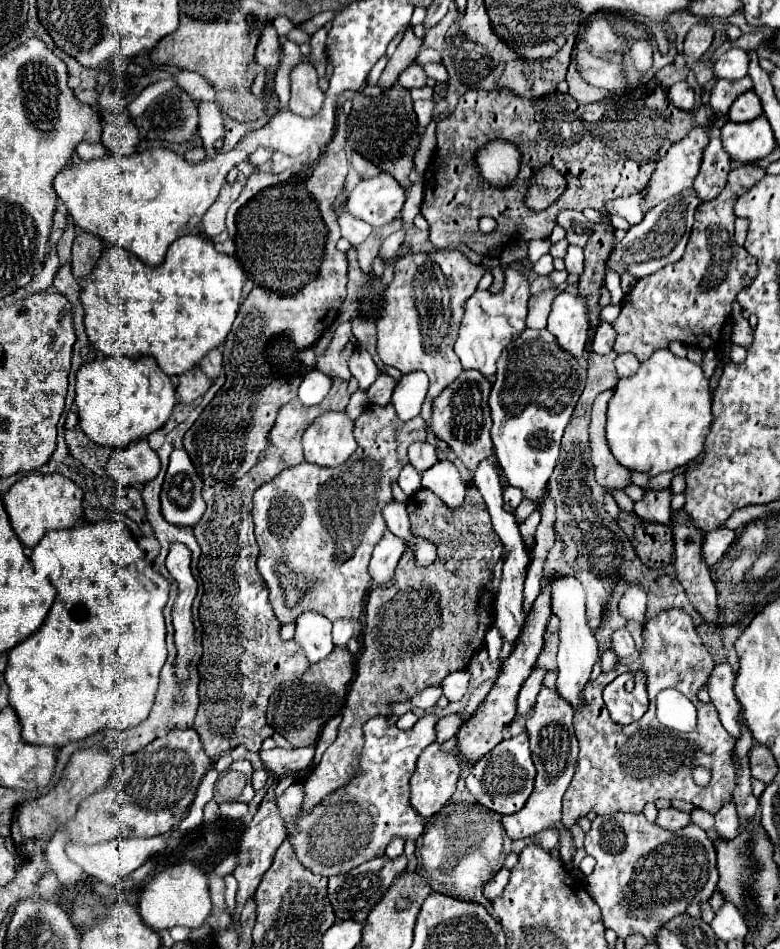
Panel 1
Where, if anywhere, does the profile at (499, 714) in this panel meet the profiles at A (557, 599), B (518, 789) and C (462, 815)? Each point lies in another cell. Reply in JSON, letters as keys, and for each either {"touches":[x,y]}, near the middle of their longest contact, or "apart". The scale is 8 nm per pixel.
{"A":{"touches":[549,595]},"B":{"touches":[489,750]},"C":"apart"}

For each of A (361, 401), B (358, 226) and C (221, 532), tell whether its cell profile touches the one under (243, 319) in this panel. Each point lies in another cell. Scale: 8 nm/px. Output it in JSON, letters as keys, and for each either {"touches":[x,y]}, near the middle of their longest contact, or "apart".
{"A":"apart","B":{"touches":[339,225]},"C":{"touches":[256,461]}}

